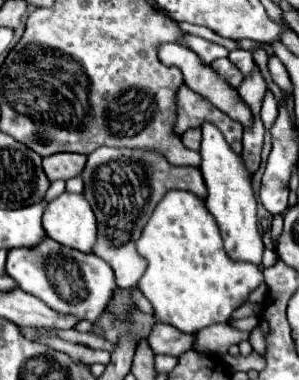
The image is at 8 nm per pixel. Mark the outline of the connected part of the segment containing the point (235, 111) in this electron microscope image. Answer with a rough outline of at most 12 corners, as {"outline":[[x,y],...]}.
{"outline":[[180,44],[158,50],[166,66],[178,66],[184,84],[216,108],[252,124],[250,108],[192,50]]}

